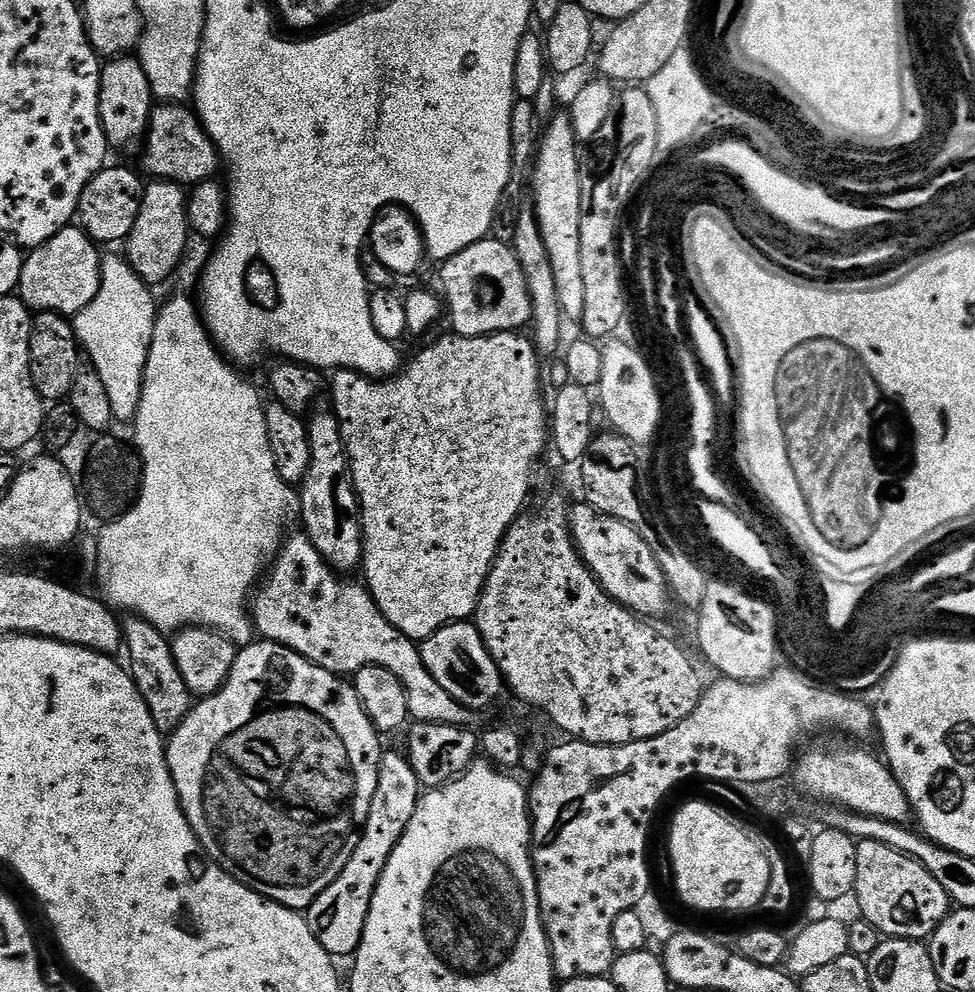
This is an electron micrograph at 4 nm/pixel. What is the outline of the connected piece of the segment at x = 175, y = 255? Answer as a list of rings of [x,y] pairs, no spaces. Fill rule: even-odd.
[[[153,179],[145,187],[142,206],[126,241],[128,265],[144,279],[149,286],[157,286],[172,276],[188,248],[188,198],[185,189],[173,180]]]

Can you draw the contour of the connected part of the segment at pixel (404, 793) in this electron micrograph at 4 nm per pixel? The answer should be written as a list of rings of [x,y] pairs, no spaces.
[[[385,751],[380,757],[378,782],[374,798],[370,802],[368,817],[360,833],[360,841],[350,854],[350,862],[338,874],[338,878],[329,888],[322,890],[318,898],[306,910],[306,919],[314,938],[334,958],[351,957],[360,945],[366,914],[370,910],[372,895],[380,880],[382,870],[394,846],[400,841],[416,804],[420,801],[422,786],[410,766],[407,755]]]

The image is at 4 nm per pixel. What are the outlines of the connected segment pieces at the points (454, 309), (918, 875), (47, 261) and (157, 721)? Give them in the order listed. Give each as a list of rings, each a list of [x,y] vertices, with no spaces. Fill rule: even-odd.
[[[485,238],[474,242],[466,250],[454,254],[439,265],[440,288],[446,316],[452,319],[451,331],[457,336],[492,336],[496,332],[516,332],[532,319],[532,299],[524,281],[524,271],[507,243]]]
[[[861,840],[856,845],[856,853],[858,854],[858,874],[856,875],[854,901],[856,900],[857,906],[860,907],[859,915],[863,920],[876,928],[884,938],[927,941],[950,911],[948,895],[946,890],[942,890],[938,878],[933,878],[926,870],[922,870],[918,862],[898,854],[898,850],[890,850],[882,846],[882,842]]]
[[[69,226],[54,234],[41,248],[27,253],[20,271],[19,299],[36,314],[58,312],[65,318],[75,317],[98,292],[102,258],[96,251],[97,245],[79,226]]]
[[[128,614],[122,620],[122,648],[125,653],[128,651],[126,667],[150,710],[150,718],[154,718],[154,726],[158,726],[162,734],[170,734],[188,716],[194,697],[178,674],[169,637],[141,616]]]

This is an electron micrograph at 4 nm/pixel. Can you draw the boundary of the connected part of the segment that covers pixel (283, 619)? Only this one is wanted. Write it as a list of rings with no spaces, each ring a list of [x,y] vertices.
[[[306,535],[290,536],[281,543],[274,557],[272,573],[259,581],[251,597],[253,629],[263,639],[294,650],[311,664],[341,678],[351,677],[366,666],[390,670],[404,687],[408,714],[413,721],[438,722],[459,728],[475,725],[477,713],[450,698],[450,694],[434,682],[422,662],[417,641],[402,634],[384,617],[367,587],[346,580],[350,578],[333,569]]]

